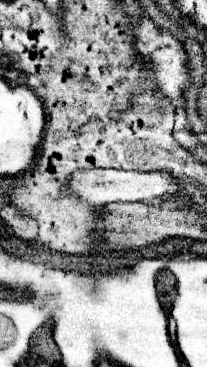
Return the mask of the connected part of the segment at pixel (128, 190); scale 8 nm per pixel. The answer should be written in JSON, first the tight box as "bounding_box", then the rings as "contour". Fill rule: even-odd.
{"bounding_box":[69,170,179,204],"contour":[[[87,170],[75,172],[69,180],[69,186],[75,194],[91,204],[109,204],[109,202],[151,202],[161,196],[169,196],[177,192],[179,178],[175,178],[167,170],[153,170],[153,172],[127,172],[127,170]]]}

